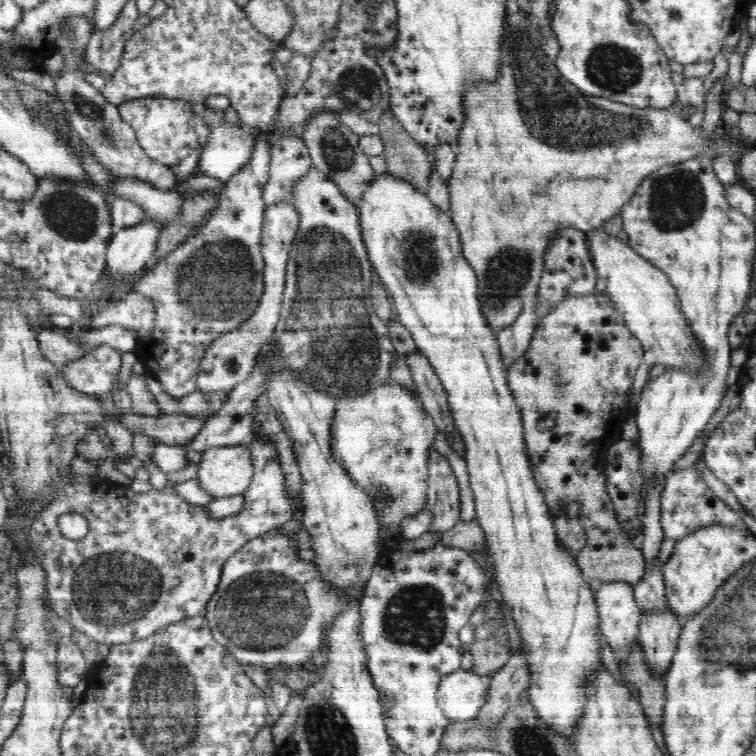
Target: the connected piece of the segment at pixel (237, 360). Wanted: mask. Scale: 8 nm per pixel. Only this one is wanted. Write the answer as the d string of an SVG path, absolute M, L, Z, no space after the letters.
M289 202L267 205L264 220L262 220L262 238L260 238L260 251L262 251L262 259L264 259L264 292L250 318L238 329L231 330L226 335L220 334L220 337L216 338L207 348L195 379L196 390L201 393L229 392L234 386L244 382L253 371L256 358L262 352L262 346L270 340L276 324L280 320L287 262L291 256L291 244L298 232L300 215L298 215L296 207Z

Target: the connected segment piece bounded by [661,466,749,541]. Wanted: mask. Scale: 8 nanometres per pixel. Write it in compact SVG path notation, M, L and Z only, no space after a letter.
M694 466L686 470L669 473L666 477L665 488L661 496L662 512L661 525L664 536L676 541L684 538L687 534L710 525L730 525L742 531L749 531L736 510L732 510L718 498L704 479L698 475Z

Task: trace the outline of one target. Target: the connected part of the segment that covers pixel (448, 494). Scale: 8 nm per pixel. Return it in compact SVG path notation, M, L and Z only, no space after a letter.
M432 447L428 458L429 488L425 506L432 513L429 531L443 533L460 521L460 486L448 460Z

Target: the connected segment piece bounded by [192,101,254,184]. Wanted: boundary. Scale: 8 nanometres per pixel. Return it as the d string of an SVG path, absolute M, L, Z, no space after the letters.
M205 101L194 103L192 110L197 116L197 120L202 120L204 124L210 127L210 134L203 146L196 170L200 171L201 174L221 180L225 184L250 162L252 152L254 152L254 136L250 130L244 128L240 123L238 126L227 126L223 120L225 111L207 108Z

